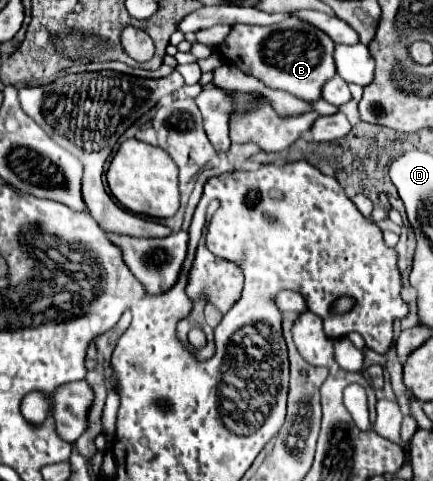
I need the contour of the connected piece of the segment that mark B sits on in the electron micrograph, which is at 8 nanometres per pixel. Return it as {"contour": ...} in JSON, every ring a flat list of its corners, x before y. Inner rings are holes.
{"contour":[[295,16,271,26,233,26,219,50,229,62,233,62,245,74,261,80,265,86,287,90,293,96,309,102,319,100,323,84,335,76,335,42,323,30]]}

